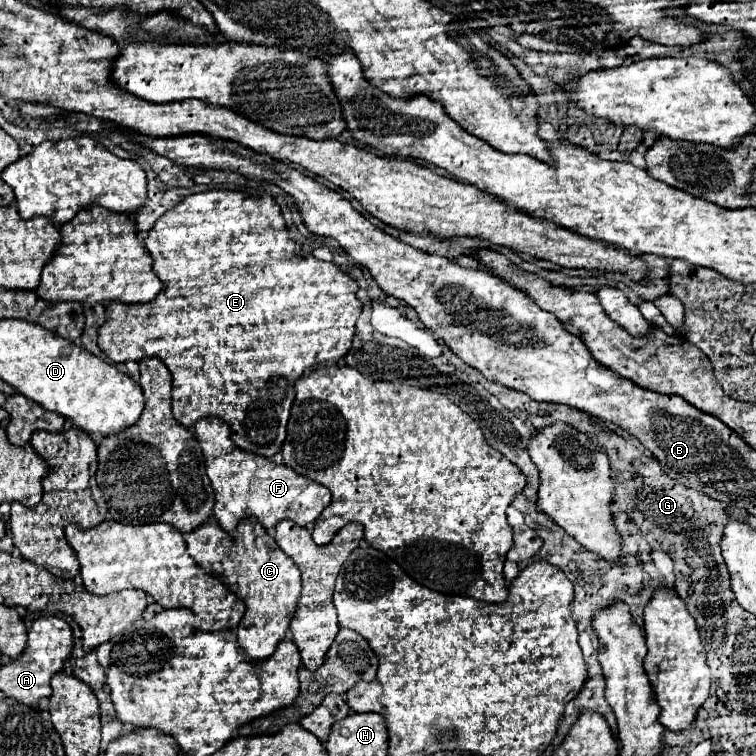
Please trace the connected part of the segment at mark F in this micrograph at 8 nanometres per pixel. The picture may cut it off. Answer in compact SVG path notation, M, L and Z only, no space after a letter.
M208 416L194 424L194 432L204 452L208 478L216 496L214 518L232 538L236 534L238 522L244 518L260 522L264 530L276 528L280 520L292 520L298 526L308 526L330 504L330 490L322 484L296 474L284 464L274 464L264 456L242 452L230 440L230 428L226 422Z

